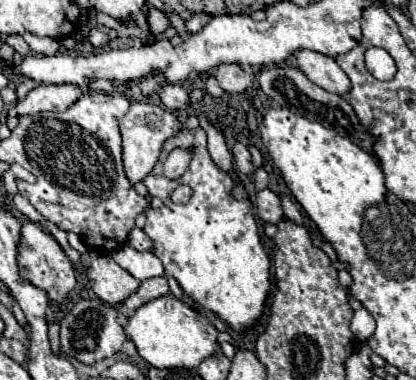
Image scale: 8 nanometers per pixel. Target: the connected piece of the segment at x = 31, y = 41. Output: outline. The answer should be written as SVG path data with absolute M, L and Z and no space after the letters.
M23 32L21 34L21 38L25 38L25 42L31 46L31 50L35 52L35 54L55 54L55 52L59 52L59 40L55 40L55 38L39 38L39 36L35 36L35 34L29 34L29 32Z

